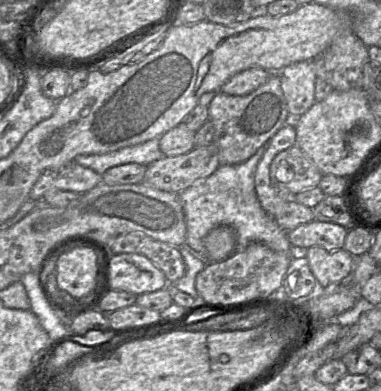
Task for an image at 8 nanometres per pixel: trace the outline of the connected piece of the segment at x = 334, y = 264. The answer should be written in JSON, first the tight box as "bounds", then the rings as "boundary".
{"bounds":[304,246,355,287],"boundary":[[[312,246],[304,251],[304,255],[321,287],[347,281],[355,265],[355,257],[343,248],[327,251],[322,247]]]}

